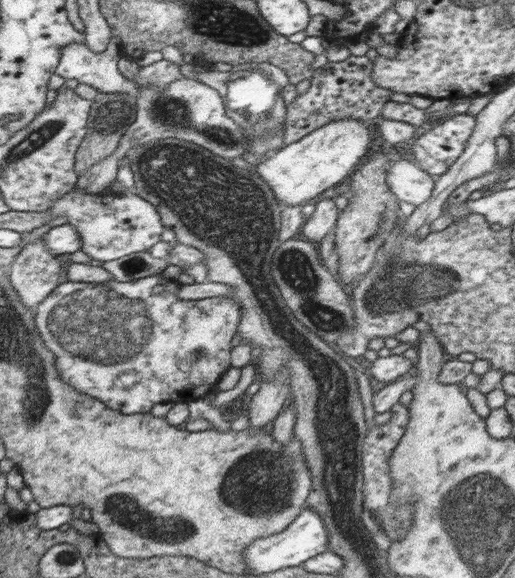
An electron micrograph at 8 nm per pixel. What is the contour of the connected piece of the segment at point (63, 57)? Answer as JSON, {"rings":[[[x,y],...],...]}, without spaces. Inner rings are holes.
{"rings":[[[114,34],[111,42],[111,46],[108,46],[108,50],[104,52],[92,52],[85,44],[78,44],[74,42],[72,46],[64,46],[62,53],[60,53],[59,68],[56,69],[56,74],[62,76],[68,80],[78,80],[79,83],[88,84],[93,86],[101,93],[128,93],[137,100],[137,94],[139,93],[139,87],[134,81],[126,78],[117,67],[119,61],[120,48],[122,48],[122,40],[116,38]]]}

